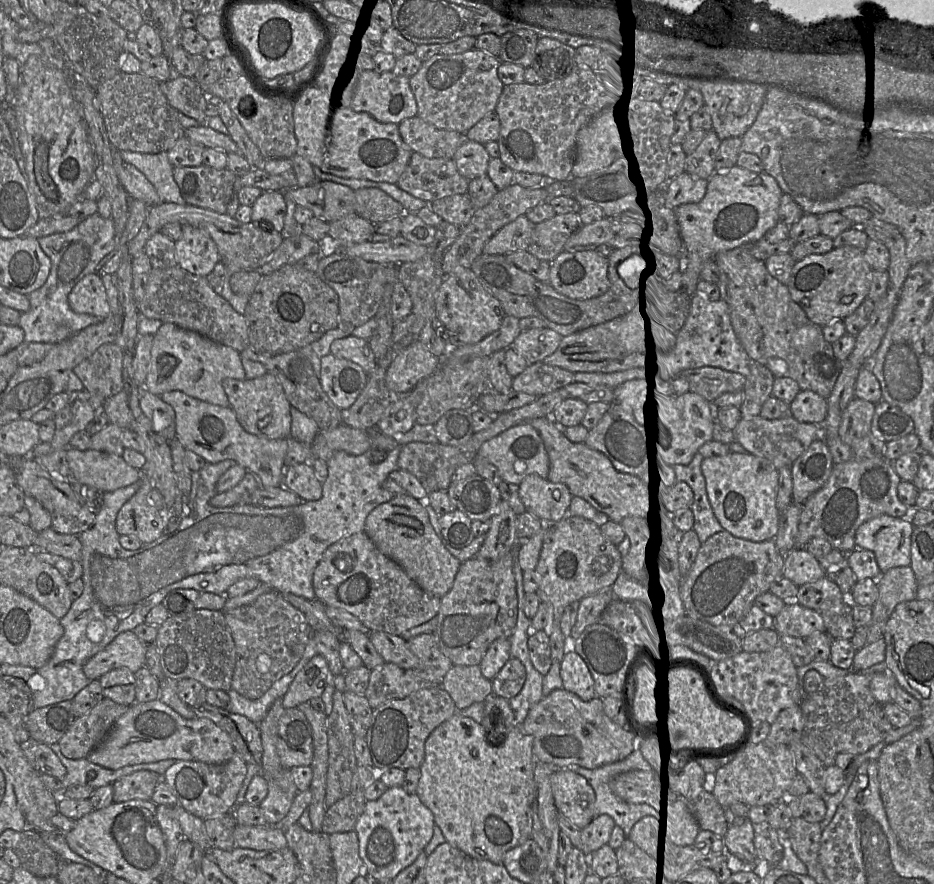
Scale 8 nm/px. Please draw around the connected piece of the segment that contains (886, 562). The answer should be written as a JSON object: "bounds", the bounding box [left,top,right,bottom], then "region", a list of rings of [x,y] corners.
{"bounds":[855,515,913,574],"region":[[[889,515],[873,517],[858,527],[855,533],[856,549],[872,551],[882,574],[892,568],[910,566],[913,528],[910,518],[897,518]]]}

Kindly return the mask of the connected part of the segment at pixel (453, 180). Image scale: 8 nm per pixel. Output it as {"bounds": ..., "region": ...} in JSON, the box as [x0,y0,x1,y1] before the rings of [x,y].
{"bounds":[396,153,469,204],"region":[[[412,153],[396,184],[412,196],[431,204],[447,196],[467,194],[469,182],[459,173],[453,159],[427,158]]]}

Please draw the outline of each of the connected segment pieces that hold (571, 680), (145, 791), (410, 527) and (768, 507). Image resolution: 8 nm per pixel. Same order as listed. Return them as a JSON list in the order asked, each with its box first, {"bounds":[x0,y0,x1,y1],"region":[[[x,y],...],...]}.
[{"bounds":[561,651,596,702],"region":[[[575,651],[567,652],[561,661],[563,688],[585,702],[596,697],[593,677],[584,660]]]},{"bounds":[113,771,163,802],"region":[[[137,771],[117,779],[113,784],[113,802],[129,800],[151,800],[163,776],[152,771]]]},{"bounds":[364,494,462,598],"region":[[[409,494],[394,496],[369,513],[364,524],[364,533],[382,554],[397,563],[426,593],[442,598],[452,588],[462,562],[449,553],[436,535],[425,503]]]},{"bounds":[701,451,780,542],"region":[[[730,451],[723,456],[704,458],[701,470],[709,502],[723,529],[753,542],[774,540],[780,519],[776,506],[779,470],[771,461],[749,452]]]}]

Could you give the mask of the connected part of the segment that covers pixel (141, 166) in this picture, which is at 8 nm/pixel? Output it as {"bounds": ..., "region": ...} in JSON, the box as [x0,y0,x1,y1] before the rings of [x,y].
{"bounds":[120,151,185,205],"region":[[[120,151],[122,159],[137,168],[145,175],[148,181],[154,186],[161,203],[176,203],[185,205],[185,201],[180,194],[179,187],[173,177],[174,166],[169,162],[167,151],[157,154],[139,153],[132,151]]]}

